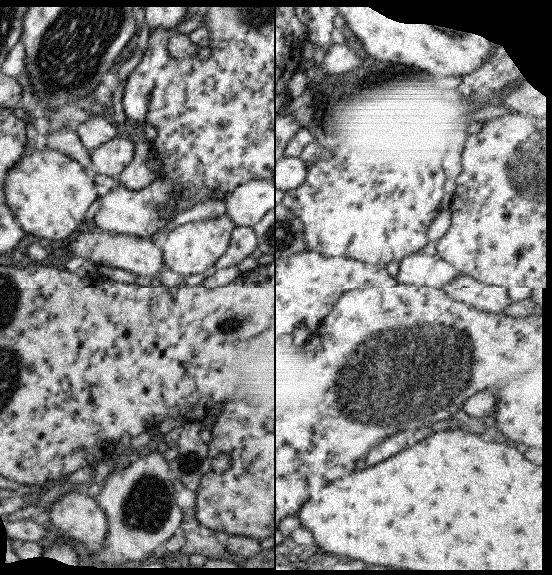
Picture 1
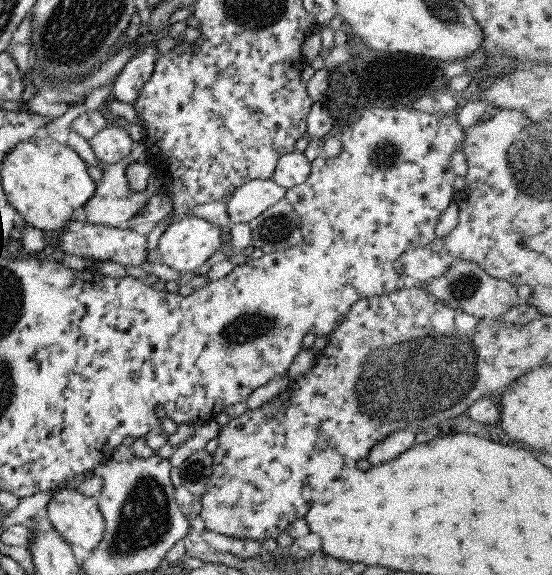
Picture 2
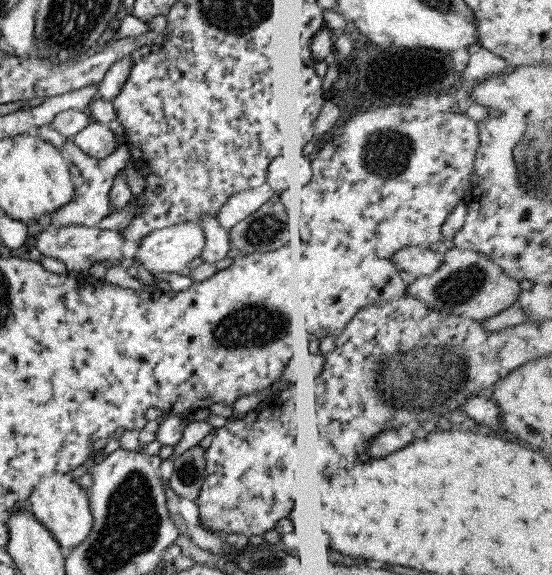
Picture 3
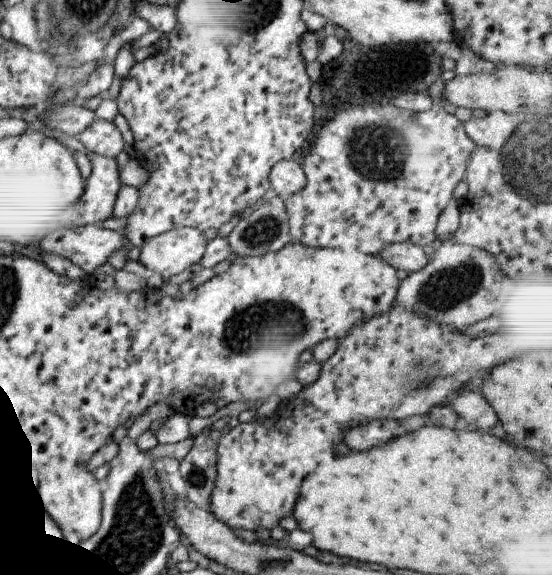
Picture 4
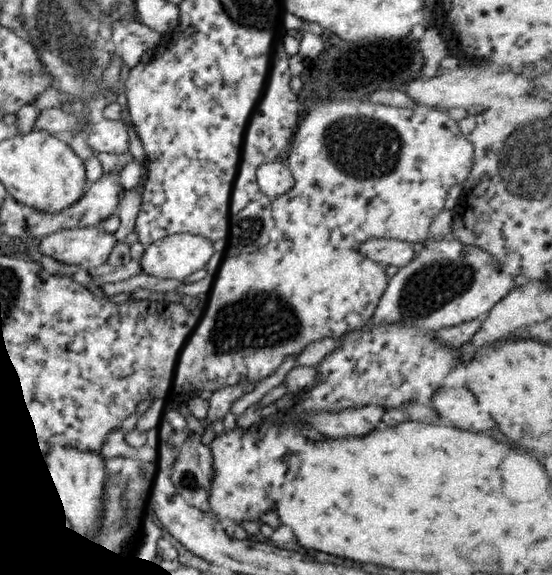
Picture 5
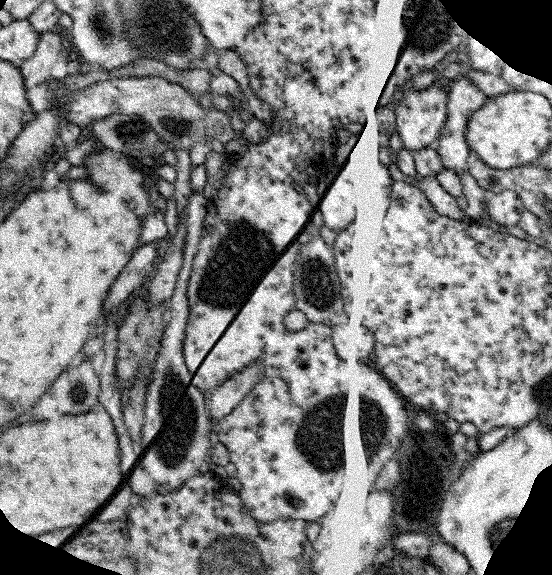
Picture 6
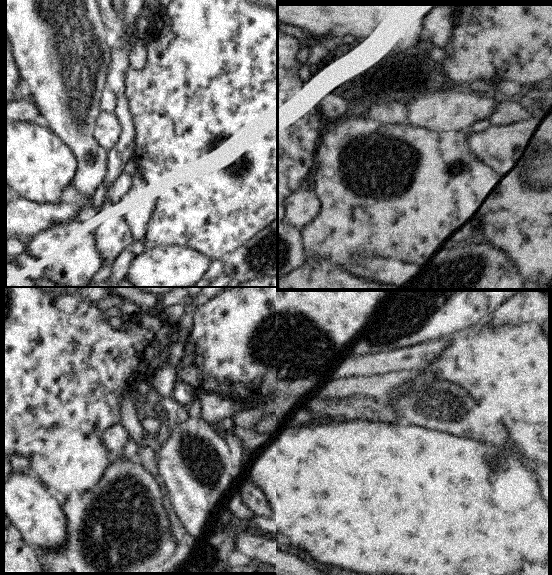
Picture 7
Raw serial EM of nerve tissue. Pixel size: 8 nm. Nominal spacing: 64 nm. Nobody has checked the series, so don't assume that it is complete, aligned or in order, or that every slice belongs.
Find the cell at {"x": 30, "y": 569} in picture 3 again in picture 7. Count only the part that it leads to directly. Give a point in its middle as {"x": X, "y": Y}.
{"x": 36, "y": 514}

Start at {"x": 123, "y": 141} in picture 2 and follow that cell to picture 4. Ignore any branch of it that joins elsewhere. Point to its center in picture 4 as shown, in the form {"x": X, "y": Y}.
{"x": 103, "y": 138}

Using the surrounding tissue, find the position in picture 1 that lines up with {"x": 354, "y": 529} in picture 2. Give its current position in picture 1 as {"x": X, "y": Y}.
{"x": 343, "y": 524}

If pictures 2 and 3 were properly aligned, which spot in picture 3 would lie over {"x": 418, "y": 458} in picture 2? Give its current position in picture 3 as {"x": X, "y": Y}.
{"x": 426, "y": 458}

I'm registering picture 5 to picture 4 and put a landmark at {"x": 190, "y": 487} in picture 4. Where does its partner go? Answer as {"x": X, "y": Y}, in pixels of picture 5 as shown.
{"x": 179, "y": 485}

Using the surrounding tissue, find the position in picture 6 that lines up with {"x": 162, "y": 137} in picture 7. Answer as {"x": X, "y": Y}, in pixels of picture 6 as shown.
{"x": 473, "y": 251}

